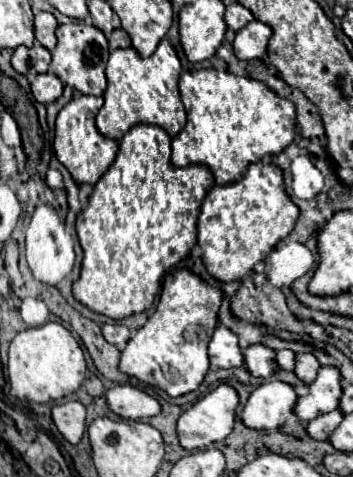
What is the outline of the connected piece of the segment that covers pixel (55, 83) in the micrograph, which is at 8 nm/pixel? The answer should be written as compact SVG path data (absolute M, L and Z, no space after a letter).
M37 74L33 80L31 80L31 92L33 92L33 98L41 104L51 104L55 102L61 92L63 92L63 82L55 76L55 74Z

